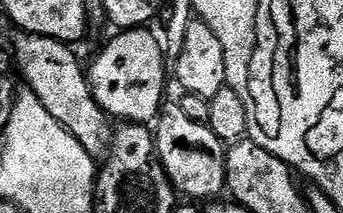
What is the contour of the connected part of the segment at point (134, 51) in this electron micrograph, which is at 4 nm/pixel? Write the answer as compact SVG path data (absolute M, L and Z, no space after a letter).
M151 29L120 30L119 36L92 61L91 67L89 63L93 97L112 120L147 125L164 106L163 86L167 83L167 75L169 79L169 64L160 36L147 30Z

